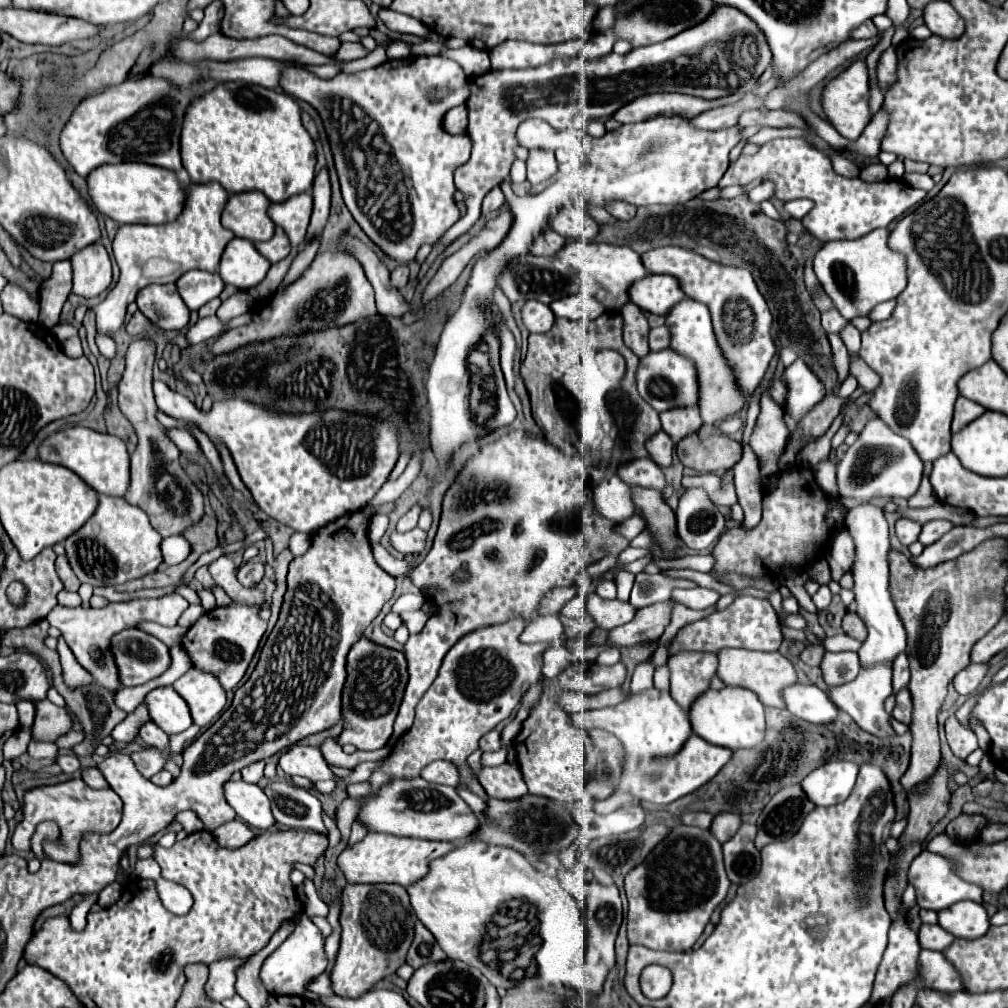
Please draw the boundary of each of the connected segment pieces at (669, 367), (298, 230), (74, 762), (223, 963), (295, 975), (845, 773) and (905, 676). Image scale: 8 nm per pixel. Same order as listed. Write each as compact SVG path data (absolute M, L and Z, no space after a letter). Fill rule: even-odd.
M666 348L666 350L660 350L660 352L650 352L650 356L640 358L636 382L638 382L640 396L658 412L672 410L676 406L678 408L698 406L700 384L698 384L696 364L690 358L674 352L672 348Z
M312 192L294 196L294 200L286 200L286 204L272 204L268 214L276 226L280 226L280 228L284 228L284 232L288 232L288 238L296 250L304 242L306 228L310 224Z
M62 754L62 756L58 756L56 758L56 762L60 764L60 768L64 770L64 772L76 772L76 770L84 770L82 766L80 766L80 760L76 758L76 756L72 756L72 754Z
M220 960L210 964L210 978L206 982L206 996L214 1002L222 1002L234 996L234 982L236 982L236 968L242 960Z
M302 912L296 916L294 932L280 944L262 964L260 980L270 994L304 994L306 982L314 976L320 976L326 968L326 954L324 954L324 936L320 934L318 926Z
M830 760L812 770L802 780L802 788L816 806L834 806L850 796L856 776L858 764L848 760Z
M900 652L894 660L894 680L892 680L892 686L894 686L894 692L902 690L904 686L908 686L908 680L910 680L910 666L908 666L908 656L906 652Z

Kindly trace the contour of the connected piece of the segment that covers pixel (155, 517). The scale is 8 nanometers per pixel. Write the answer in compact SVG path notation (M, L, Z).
M136 340L130 344L126 354L126 370L118 384L118 406L122 414L132 422L138 446L130 456L130 490L124 496L130 504L142 508L154 530L162 536L182 534L186 528L196 526L204 518L204 496L198 486L192 482L188 472L180 464L180 450L166 436L166 428L158 422L158 406L152 394L152 364L154 364L154 342L152 340Z

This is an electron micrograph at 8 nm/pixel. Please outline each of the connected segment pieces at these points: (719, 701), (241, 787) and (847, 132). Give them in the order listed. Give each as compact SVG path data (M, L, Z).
M726 686L718 692L706 690L702 696L698 696L688 716L694 734L716 746L738 750L738 748L754 748L764 740L764 730L766 730L764 706L758 700L758 696L746 688Z
M226 782L224 794L230 806L236 810L236 818L244 820L248 826L258 830L268 830L276 824L270 808L270 798L258 784L240 782Z
M856 60L848 70L844 70L834 80L830 80L822 94L822 108L828 120L848 140L856 140L872 120L868 102L870 102L870 72L866 62L862 60Z

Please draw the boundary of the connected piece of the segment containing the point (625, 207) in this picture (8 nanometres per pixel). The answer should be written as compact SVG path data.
M614 202L614 204L608 204L606 210L618 218L618 220L632 220L632 216L636 214L636 206L630 206L626 202Z

